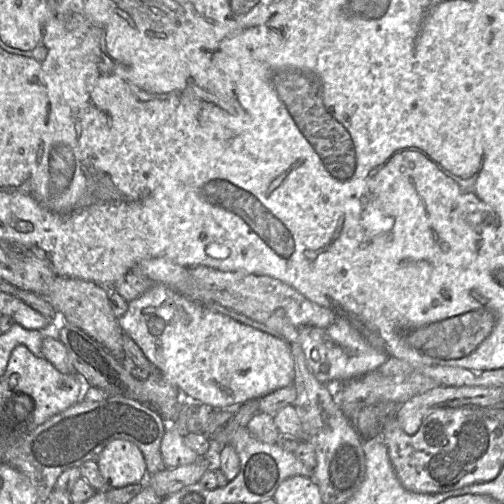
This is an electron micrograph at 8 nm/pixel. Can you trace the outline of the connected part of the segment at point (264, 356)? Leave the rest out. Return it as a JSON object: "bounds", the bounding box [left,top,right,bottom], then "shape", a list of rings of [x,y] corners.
{"bounds":[117,283,294,409],"shape":[[[156,283],[140,297],[128,302],[126,313],[117,320],[123,332],[134,340],[156,370],[177,386],[186,400],[223,409],[259,399],[294,383],[293,357],[282,338],[210,310],[165,284]]]}

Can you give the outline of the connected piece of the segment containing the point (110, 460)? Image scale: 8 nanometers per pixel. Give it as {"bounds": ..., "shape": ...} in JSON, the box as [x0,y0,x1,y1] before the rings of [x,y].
{"bounds":[97,440,147,488],"shape":[[[113,440],[105,446],[97,459],[106,488],[123,488],[144,483],[147,465],[141,450],[127,440]]]}

